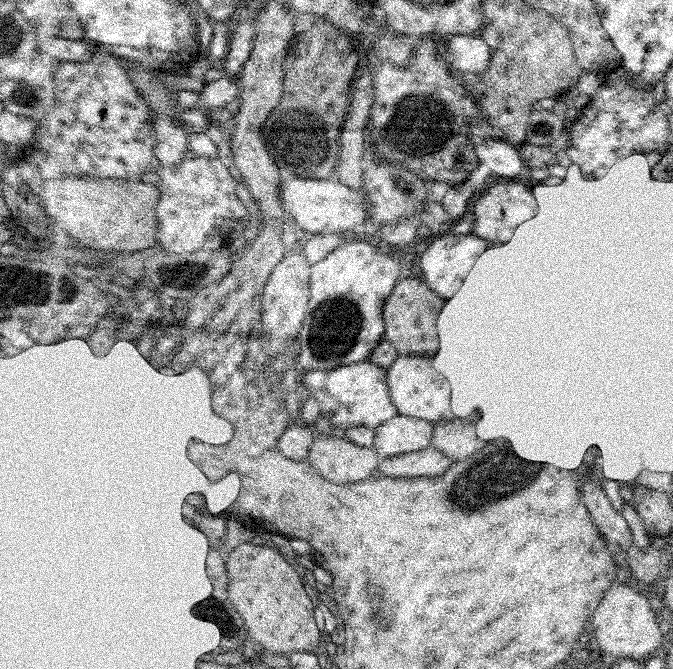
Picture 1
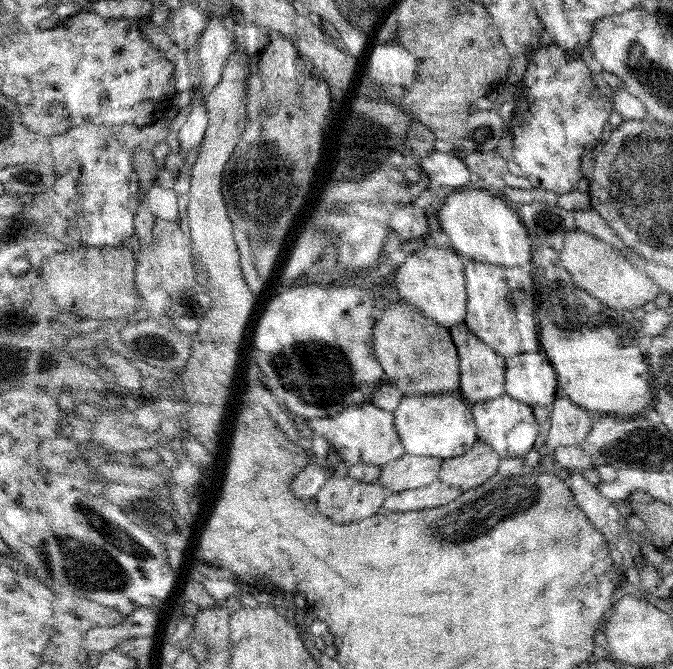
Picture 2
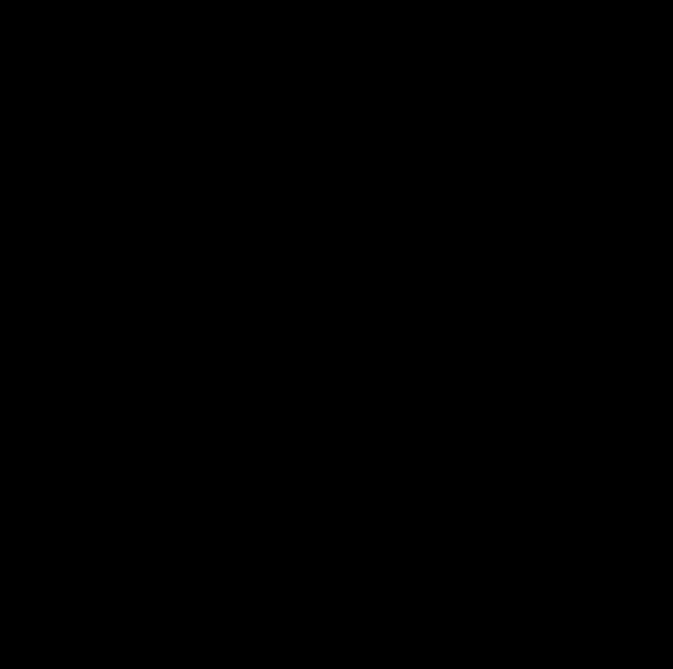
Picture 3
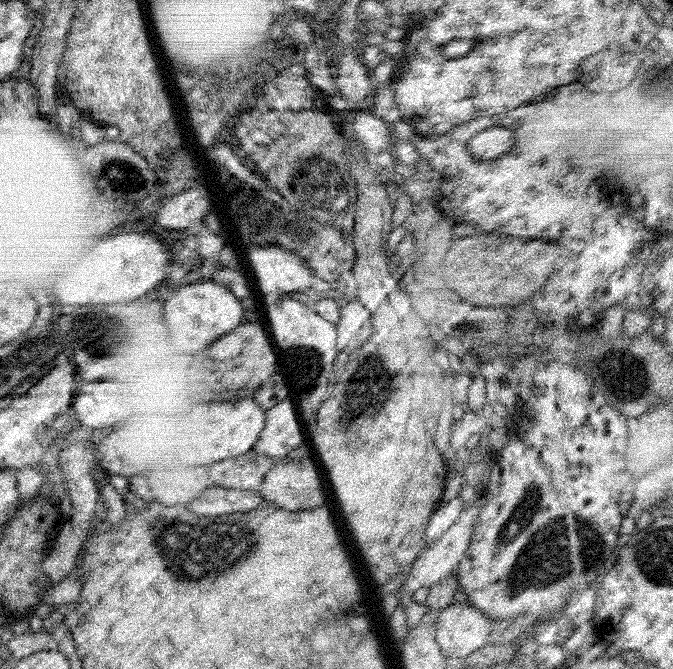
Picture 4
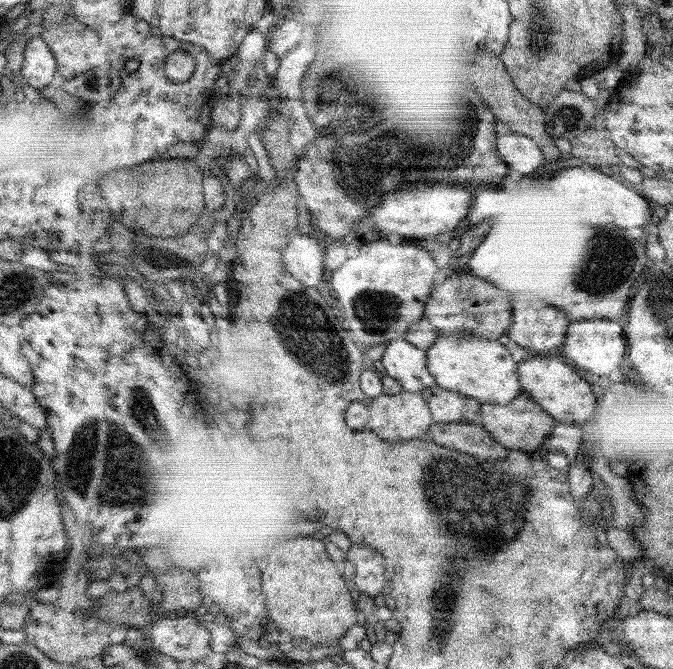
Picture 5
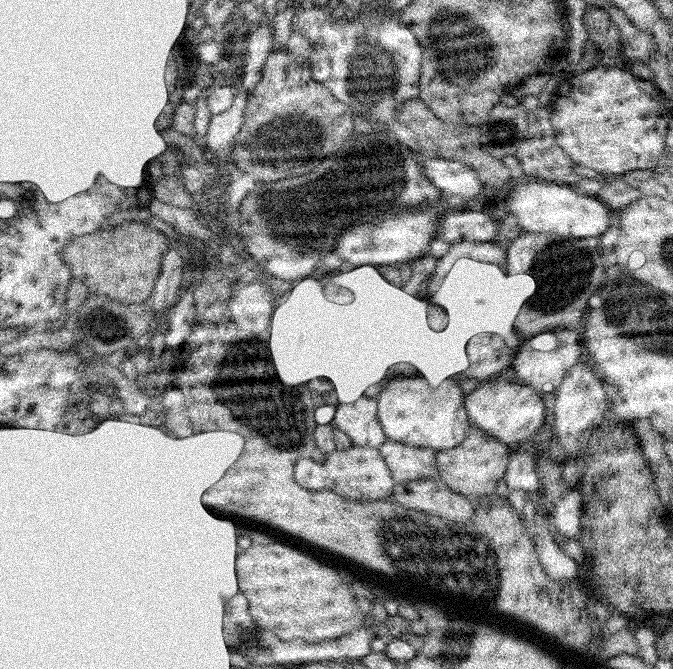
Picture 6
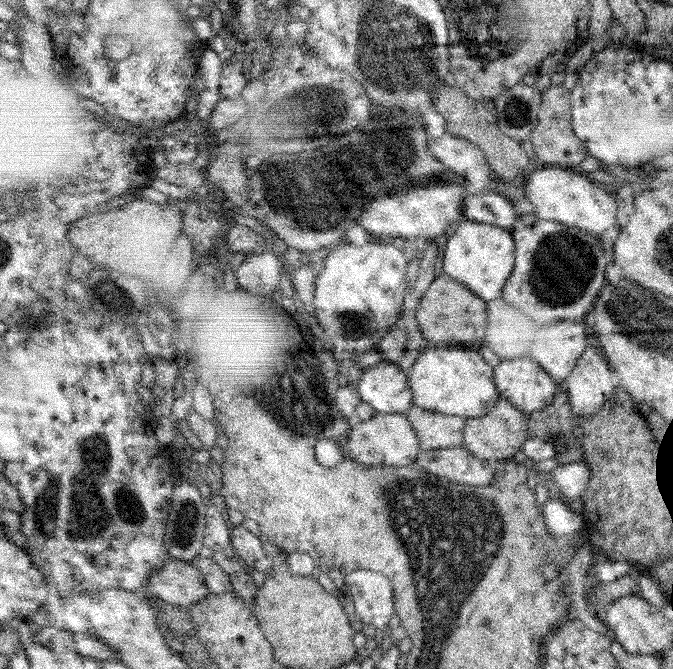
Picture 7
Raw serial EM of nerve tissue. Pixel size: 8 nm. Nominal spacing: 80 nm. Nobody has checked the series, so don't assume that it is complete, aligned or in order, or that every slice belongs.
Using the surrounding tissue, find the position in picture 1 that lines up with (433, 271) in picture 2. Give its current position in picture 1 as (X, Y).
(459, 252)

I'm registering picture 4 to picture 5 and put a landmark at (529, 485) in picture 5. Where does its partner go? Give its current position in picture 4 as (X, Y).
(162, 535)

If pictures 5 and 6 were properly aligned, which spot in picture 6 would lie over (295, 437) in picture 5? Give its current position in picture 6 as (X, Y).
(234, 490)

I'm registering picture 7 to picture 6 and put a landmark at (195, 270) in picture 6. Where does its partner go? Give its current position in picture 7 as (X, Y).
(204, 242)

